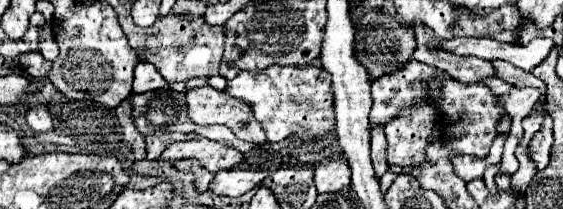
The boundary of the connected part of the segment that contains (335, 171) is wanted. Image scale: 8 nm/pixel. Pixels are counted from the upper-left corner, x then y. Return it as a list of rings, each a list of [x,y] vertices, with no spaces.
[[[334,157],[326,165],[318,165],[314,169],[314,181],[318,193],[340,191],[350,185],[350,167],[344,157]]]

